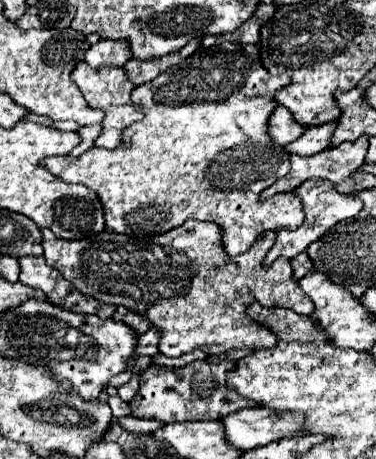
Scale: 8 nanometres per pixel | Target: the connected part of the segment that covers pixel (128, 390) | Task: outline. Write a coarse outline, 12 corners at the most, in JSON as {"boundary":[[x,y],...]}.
{"boundary":[[139,377],[119,387],[119,397],[129,403],[139,387]]}

